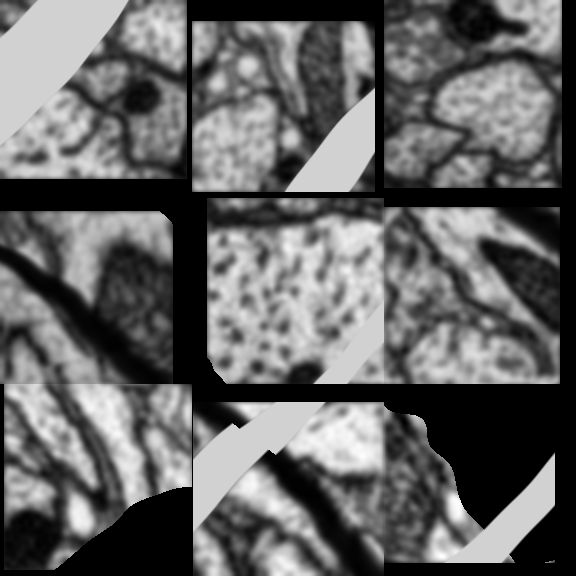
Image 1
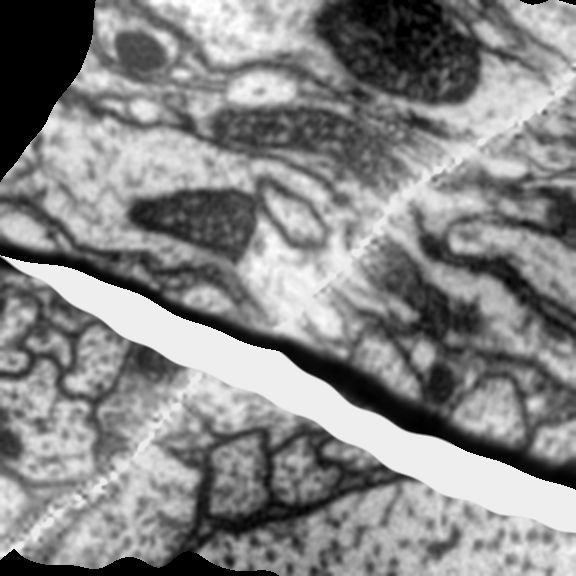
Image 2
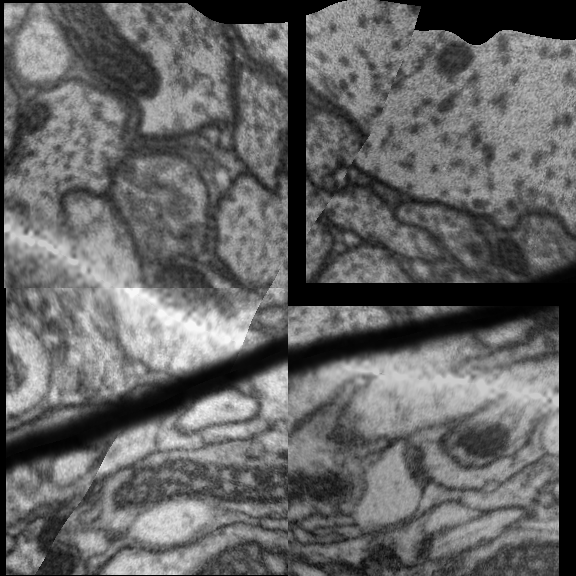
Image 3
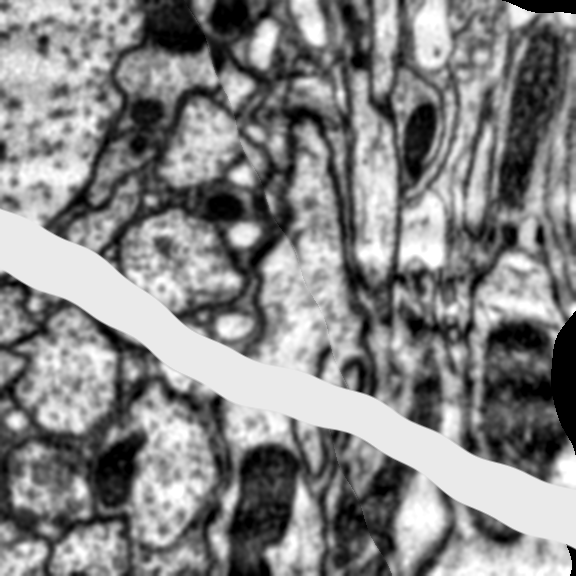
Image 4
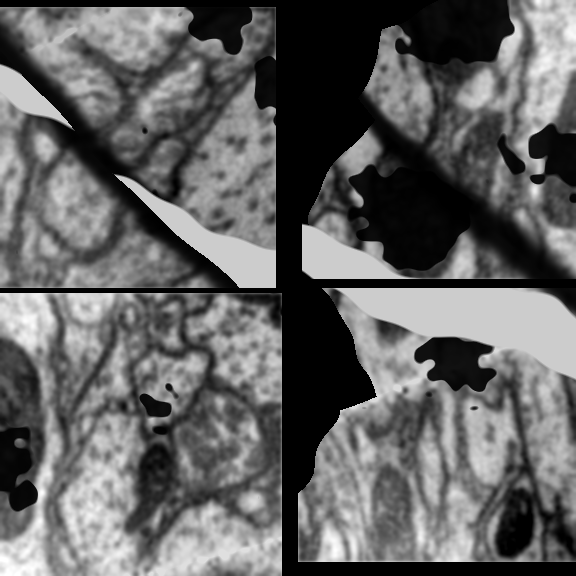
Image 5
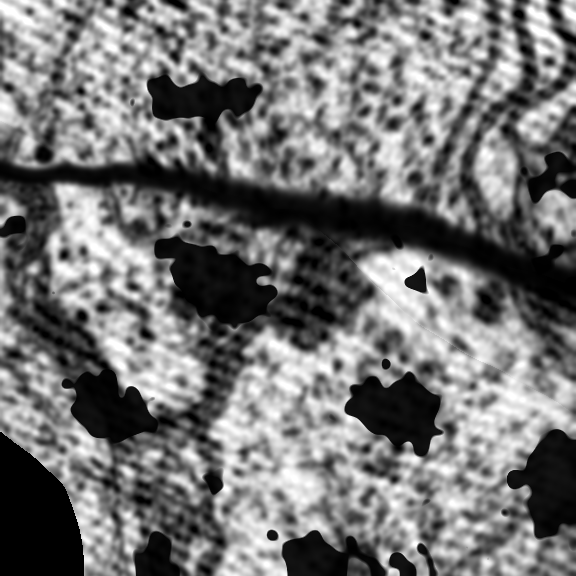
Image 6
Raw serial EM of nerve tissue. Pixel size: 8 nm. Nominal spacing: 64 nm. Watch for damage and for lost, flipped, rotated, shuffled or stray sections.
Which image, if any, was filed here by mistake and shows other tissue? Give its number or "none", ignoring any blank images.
6

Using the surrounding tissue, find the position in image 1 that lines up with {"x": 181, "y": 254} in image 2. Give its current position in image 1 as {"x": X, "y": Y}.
{"x": 499, "y": 299}

